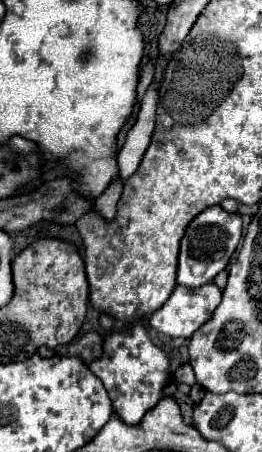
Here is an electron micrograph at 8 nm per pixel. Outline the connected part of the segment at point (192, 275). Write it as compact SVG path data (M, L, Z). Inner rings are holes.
M208 206L206 210L202 210L186 228L186 234L180 242L180 256L178 256L178 284L182 286L202 286L214 280L214 276L218 272L222 272L238 242L242 236L242 218L240 214L234 212L226 212L220 206Z

